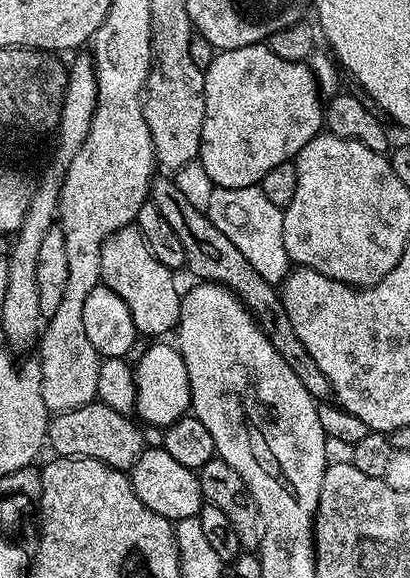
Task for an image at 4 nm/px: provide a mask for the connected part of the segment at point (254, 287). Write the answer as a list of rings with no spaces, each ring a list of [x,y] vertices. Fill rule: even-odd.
[[[159,175],[151,183],[149,199],[156,206],[156,210],[160,210],[160,214],[164,214],[164,218],[168,218],[172,230],[176,230],[176,235],[179,236],[180,243],[184,246],[184,258],[188,272],[198,276],[194,278],[199,281],[224,284],[238,293],[246,304],[247,310],[258,321],[260,330],[264,330],[268,342],[272,342],[272,346],[276,346],[281,351],[284,362],[288,362],[288,366],[292,366],[292,374],[296,374],[296,378],[300,378],[304,390],[308,390],[308,394],[312,394],[314,399],[319,402],[329,401],[332,389],[328,378],[324,378],[320,366],[316,366],[316,362],[312,362],[312,354],[308,354],[308,350],[304,350],[300,338],[296,338],[296,330],[292,330],[292,322],[288,322],[288,314],[282,305],[279,289],[275,285],[269,284],[264,278],[260,278],[260,274],[256,274],[256,270],[252,270],[248,258],[244,258],[244,254],[240,254],[240,250],[236,250],[236,246],[232,246],[232,241],[224,234],[220,234],[220,230],[216,230],[216,226],[212,226],[212,222],[207,218],[203,209],[192,206],[192,202],[188,202],[188,198],[184,198],[180,186],[176,186],[173,178],[169,175],[161,176]]]

